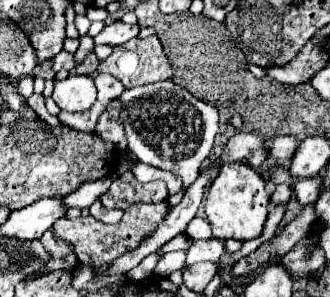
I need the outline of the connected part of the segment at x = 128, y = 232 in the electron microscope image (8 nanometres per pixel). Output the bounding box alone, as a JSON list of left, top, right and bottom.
[53,201,169,267]

